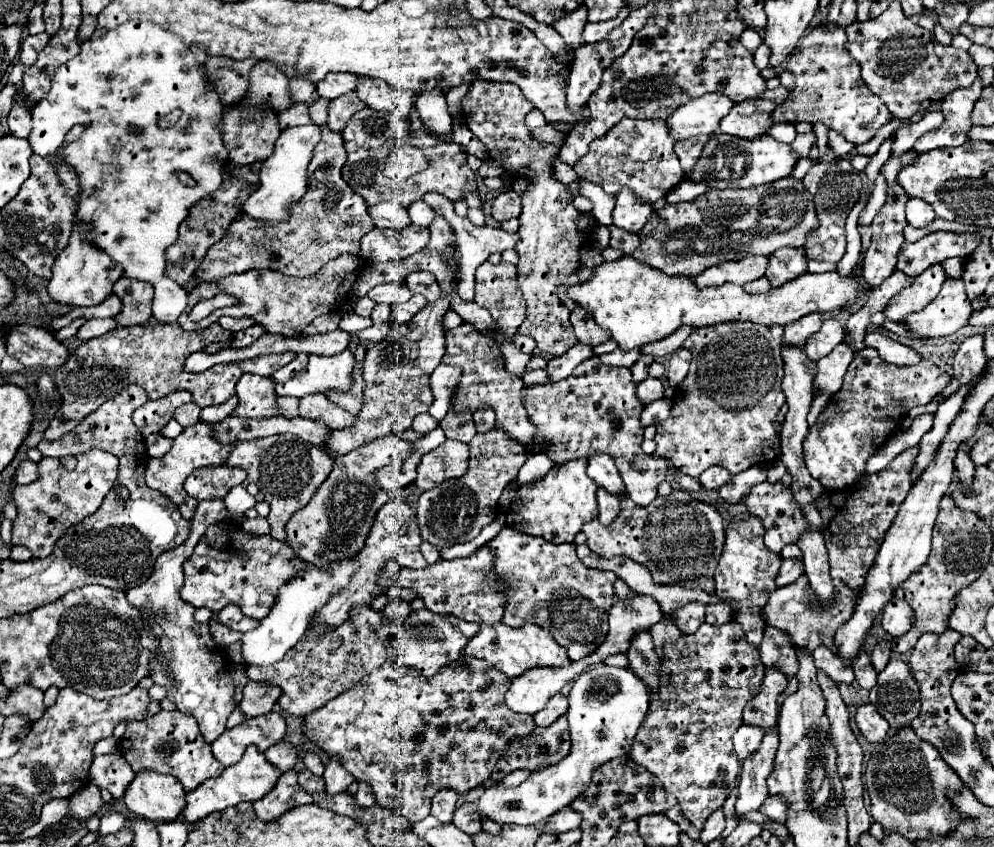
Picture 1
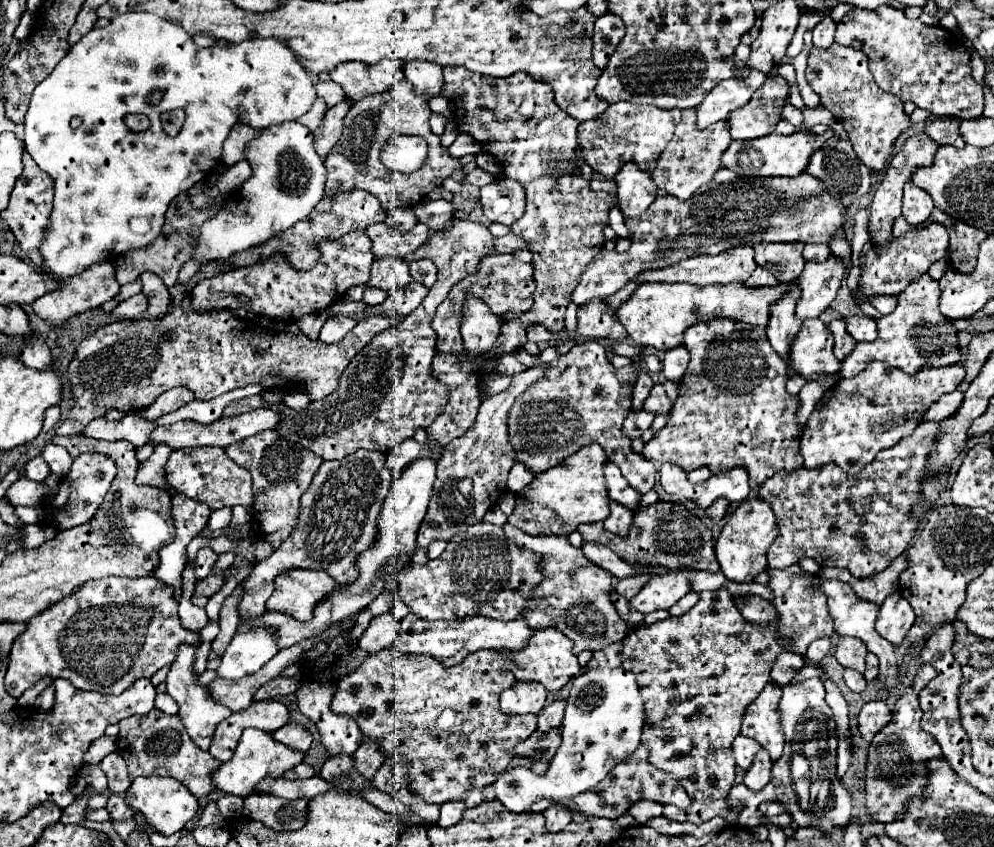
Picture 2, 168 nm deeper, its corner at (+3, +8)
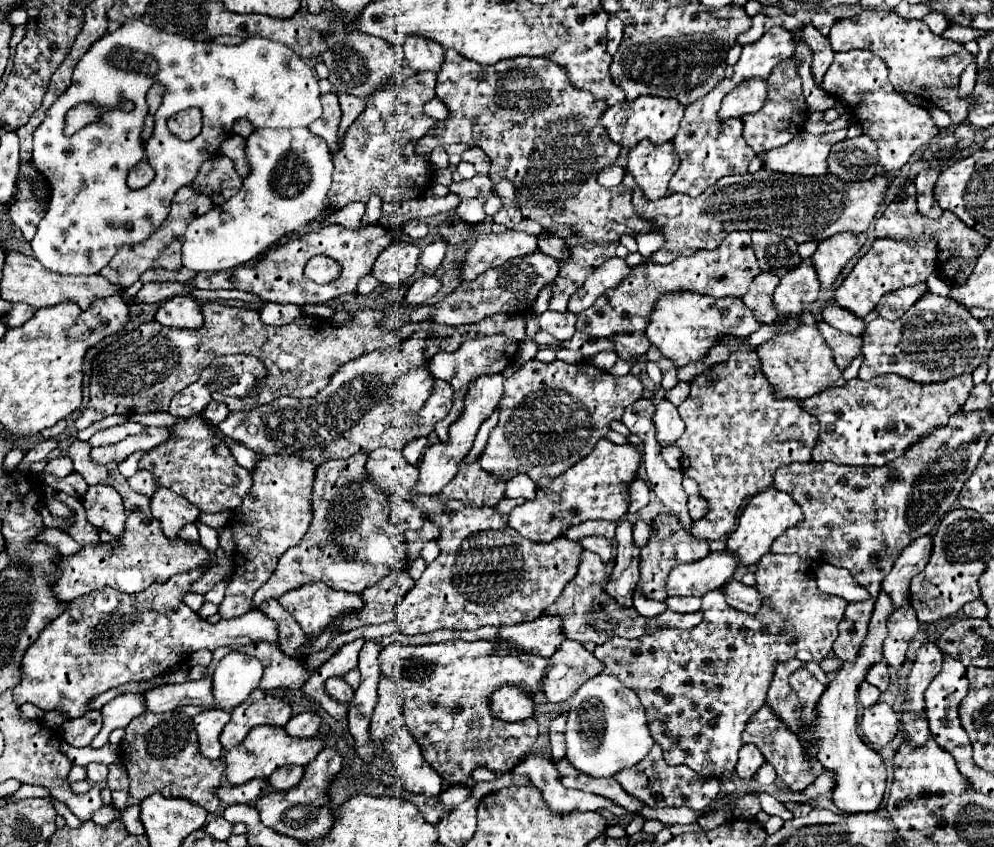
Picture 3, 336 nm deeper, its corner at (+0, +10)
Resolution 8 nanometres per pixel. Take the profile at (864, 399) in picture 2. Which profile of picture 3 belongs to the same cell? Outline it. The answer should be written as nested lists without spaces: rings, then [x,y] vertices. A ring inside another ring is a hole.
[[[963,373],[959,377],[951,377],[947,381],[939,383],[925,383],[919,385],[911,379],[899,377],[899,375],[879,375],[871,381],[851,379],[841,387],[829,387],[823,393],[809,397],[803,401],[803,407],[811,415],[819,419],[819,437],[813,447],[813,461],[833,461],[839,465],[875,465],[881,467],[887,461],[893,461],[907,449],[907,445],[913,445],[923,433],[929,433],[931,429],[945,425],[947,417],[955,415],[963,401],[969,397],[969,391],[973,387],[971,375]]]

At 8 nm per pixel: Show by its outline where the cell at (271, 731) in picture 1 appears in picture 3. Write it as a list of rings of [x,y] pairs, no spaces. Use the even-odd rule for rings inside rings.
[[[255,689],[241,705],[237,705],[231,711],[231,721],[223,727],[219,741],[223,749],[231,751],[245,739],[251,727],[255,725],[285,727],[289,719],[291,719],[291,707],[285,701]]]

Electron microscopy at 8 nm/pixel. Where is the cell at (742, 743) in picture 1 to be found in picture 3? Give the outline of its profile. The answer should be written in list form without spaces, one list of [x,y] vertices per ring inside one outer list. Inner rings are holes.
[[[751,743],[743,745],[739,749],[739,761],[735,765],[735,773],[739,777],[743,777],[743,779],[745,777],[753,777],[763,763],[765,763],[765,757],[763,757],[763,753],[755,745],[751,745]]]

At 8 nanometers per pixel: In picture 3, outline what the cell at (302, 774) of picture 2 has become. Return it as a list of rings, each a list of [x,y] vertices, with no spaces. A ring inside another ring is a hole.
[[[287,765],[287,767],[283,767],[283,769],[277,769],[277,771],[269,777],[269,781],[271,781],[271,785],[273,785],[275,789],[279,789],[279,791],[289,791],[289,789],[293,789],[293,787],[297,787],[297,785],[301,783],[303,775],[305,775],[305,767]]]

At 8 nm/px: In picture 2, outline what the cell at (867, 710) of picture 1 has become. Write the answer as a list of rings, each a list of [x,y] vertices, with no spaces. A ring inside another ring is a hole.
[[[872,701],[872,703],[866,703],[860,709],[860,715],[858,715],[858,731],[860,731],[860,735],[866,741],[872,741],[872,737],[882,727],[886,727],[890,721],[892,721],[890,707],[884,701]]]

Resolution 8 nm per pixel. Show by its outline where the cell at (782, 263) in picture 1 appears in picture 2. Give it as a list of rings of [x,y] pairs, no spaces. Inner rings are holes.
[[[756,243],[756,263],[776,275],[780,283],[796,281],[804,269],[802,243]]]

